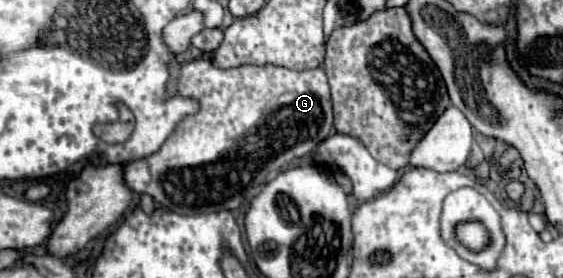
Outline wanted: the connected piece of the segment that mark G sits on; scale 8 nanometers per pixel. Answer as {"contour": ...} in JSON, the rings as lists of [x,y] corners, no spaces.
{"contour":[[[194,60],[188,62],[180,68],[180,78],[178,78],[178,94],[182,96],[192,96],[196,100],[200,100],[200,112],[196,116],[188,116],[184,118],[176,130],[172,132],[172,136],[162,144],[162,148],[158,152],[154,152],[152,156],[144,158],[144,160],[134,160],[128,164],[128,186],[136,192],[136,194],[150,194],[154,198],[154,202],[162,208],[168,208],[170,212],[176,214],[208,214],[208,212],[220,212],[220,210],[236,210],[240,208],[240,204],[244,200],[254,198],[260,188],[272,178],[276,176],[284,166],[288,166],[292,160],[306,156],[308,152],[316,150],[316,146],[330,136],[330,128],[332,128],[332,100],[330,100],[330,86],[328,86],[328,78],[324,68],[314,68],[314,70],[302,70],[302,72],[294,72],[288,68],[280,68],[280,66],[240,66],[240,68],[228,68],[228,70],[220,70],[212,64],[212,60]]]}

